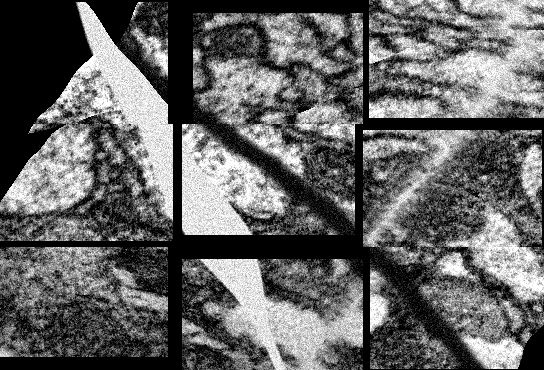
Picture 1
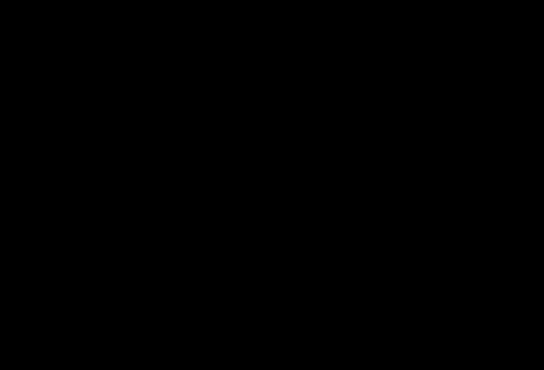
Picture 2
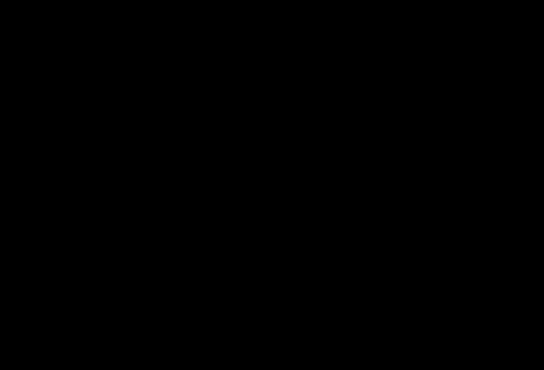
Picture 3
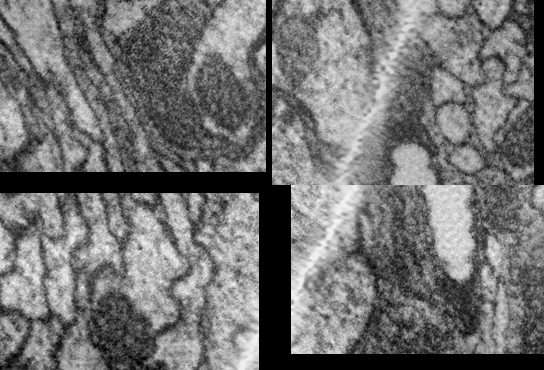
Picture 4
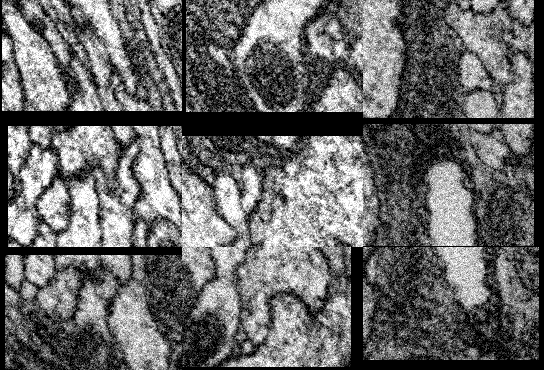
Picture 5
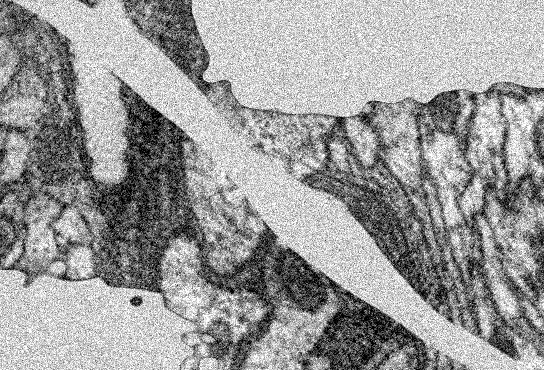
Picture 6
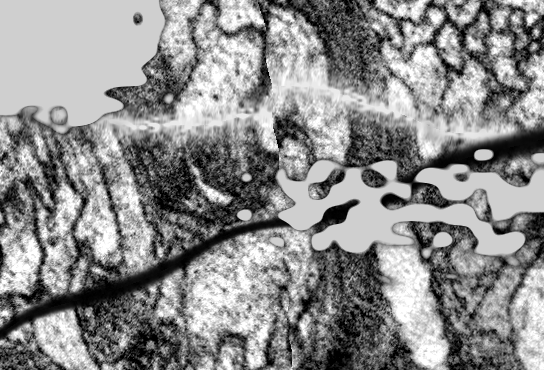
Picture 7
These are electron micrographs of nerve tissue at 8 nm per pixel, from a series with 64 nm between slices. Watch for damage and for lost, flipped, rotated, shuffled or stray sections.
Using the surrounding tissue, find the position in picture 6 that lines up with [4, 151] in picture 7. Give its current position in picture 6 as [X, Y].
[531, 256]

